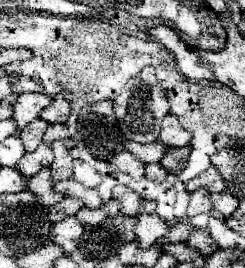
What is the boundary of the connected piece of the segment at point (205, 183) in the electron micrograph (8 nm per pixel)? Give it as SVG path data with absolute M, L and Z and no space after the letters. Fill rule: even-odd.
M210 166L206 172L196 176L194 180L190 180L186 186L188 192L194 192L198 188L206 188L208 192L224 192L226 184L224 184L224 178L218 174L218 170L214 166Z

